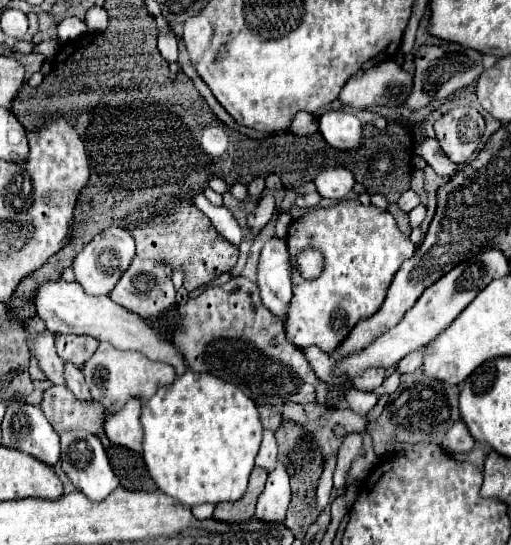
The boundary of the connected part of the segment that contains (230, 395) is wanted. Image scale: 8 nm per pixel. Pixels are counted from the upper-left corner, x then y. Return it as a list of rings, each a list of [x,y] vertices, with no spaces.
[[[187,370],[183,376],[175,378],[173,384],[161,386],[153,398],[143,402],[141,424],[145,430],[143,460],[161,492],[187,508],[205,502],[235,502],[245,494],[249,474],[255,468],[263,426],[255,402],[247,398],[237,386],[209,374]]]

